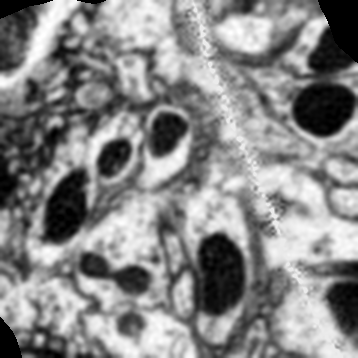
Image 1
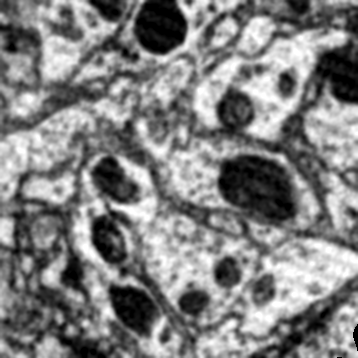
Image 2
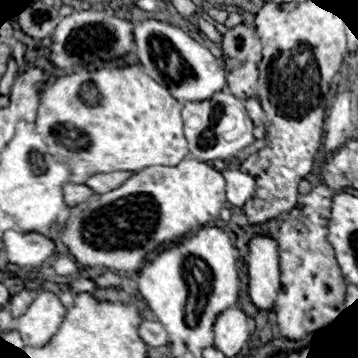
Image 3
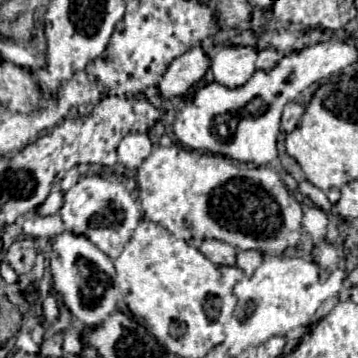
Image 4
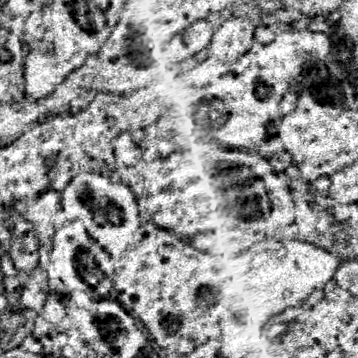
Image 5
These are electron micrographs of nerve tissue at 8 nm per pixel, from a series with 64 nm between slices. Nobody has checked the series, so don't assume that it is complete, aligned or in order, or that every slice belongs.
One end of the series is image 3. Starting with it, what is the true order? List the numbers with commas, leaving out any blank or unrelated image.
3, 4, 5, 2, 1

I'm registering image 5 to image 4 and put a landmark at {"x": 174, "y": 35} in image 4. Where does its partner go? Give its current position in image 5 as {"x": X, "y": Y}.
{"x": 166, "y": 15}

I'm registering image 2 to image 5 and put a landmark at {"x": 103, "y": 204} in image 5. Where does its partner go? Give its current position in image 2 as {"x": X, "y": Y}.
{"x": 124, "y": 184}

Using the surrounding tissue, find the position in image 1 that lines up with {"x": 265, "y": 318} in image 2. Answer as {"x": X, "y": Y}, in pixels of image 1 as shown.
{"x": 104, "y": 335}

